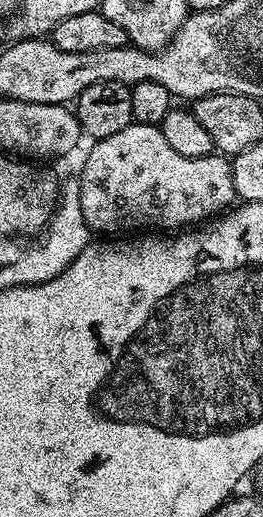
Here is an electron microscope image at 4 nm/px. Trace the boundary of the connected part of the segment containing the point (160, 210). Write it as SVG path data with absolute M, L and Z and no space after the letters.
M132 121L130 126L121 128L121 132L100 138L92 146L95 147L88 152L77 181L81 212L88 228L96 235L123 236L126 230L131 229L143 230L139 232L179 232L222 215L236 201L230 157L218 152L209 156L181 156L181 152L176 152L166 142L159 126Z

